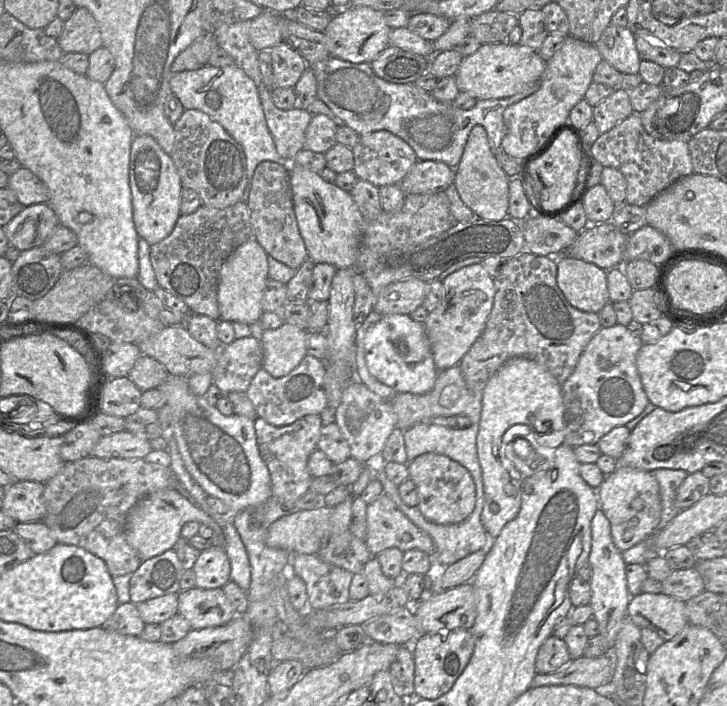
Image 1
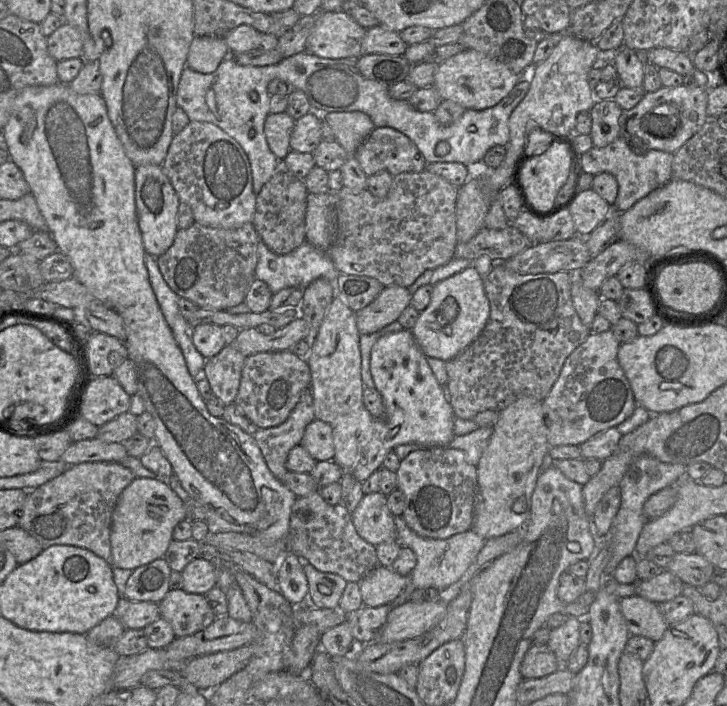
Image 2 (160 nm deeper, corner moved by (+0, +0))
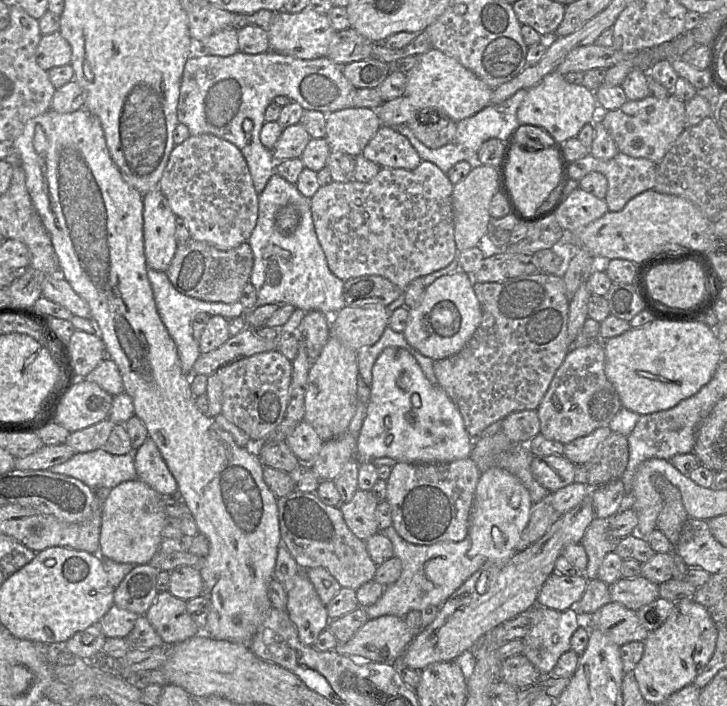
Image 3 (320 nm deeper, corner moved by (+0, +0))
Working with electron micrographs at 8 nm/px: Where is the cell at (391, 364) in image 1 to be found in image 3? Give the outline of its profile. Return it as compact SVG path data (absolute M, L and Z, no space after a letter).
M385 348L372 368L370 398L356 443L358 461L390 457L397 462L446 463L469 457L473 445L457 406L443 389L430 383L414 356L403 348Z

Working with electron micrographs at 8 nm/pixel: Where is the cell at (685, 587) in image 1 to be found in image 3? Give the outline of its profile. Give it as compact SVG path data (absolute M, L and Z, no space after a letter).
M642 576L621 577L609 585L609 592L611 602L618 602L626 608L636 611L659 598L659 584Z

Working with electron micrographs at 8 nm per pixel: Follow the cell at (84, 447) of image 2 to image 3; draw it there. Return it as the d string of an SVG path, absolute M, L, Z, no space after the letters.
M66 444L44 445L31 455L15 458L14 469L49 470L53 466L68 461L74 455L74 451Z

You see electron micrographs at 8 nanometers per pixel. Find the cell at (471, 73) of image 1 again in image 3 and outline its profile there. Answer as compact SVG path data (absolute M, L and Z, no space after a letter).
M435 48L418 55L415 66L406 73L406 77L404 96L416 110L439 108L455 122L471 117L487 107L494 90L456 59Z

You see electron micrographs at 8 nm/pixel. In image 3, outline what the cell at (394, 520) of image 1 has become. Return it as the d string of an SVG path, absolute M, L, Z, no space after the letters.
M358 489L349 502L341 502L339 505L348 528L363 541L379 532L377 504L378 501L370 490Z

